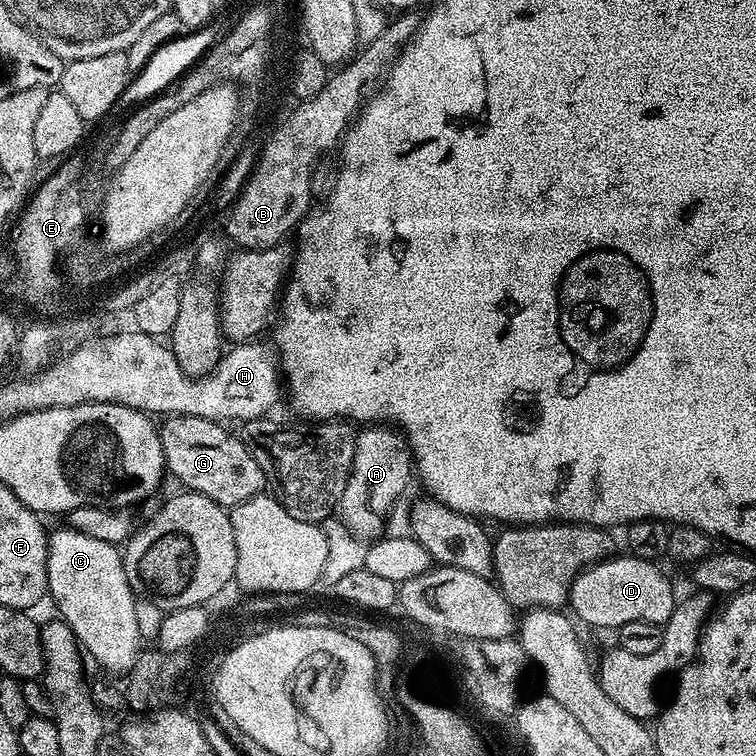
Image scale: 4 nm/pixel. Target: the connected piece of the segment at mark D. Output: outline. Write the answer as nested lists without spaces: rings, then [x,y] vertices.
[[[631,554],[620,555],[601,560],[576,575],[570,593],[570,608],[576,611],[575,619],[581,625],[584,623],[592,628],[611,630],[626,626],[626,622],[667,624],[678,603],[678,596],[672,593],[672,584],[667,574],[660,569],[661,565]]]

